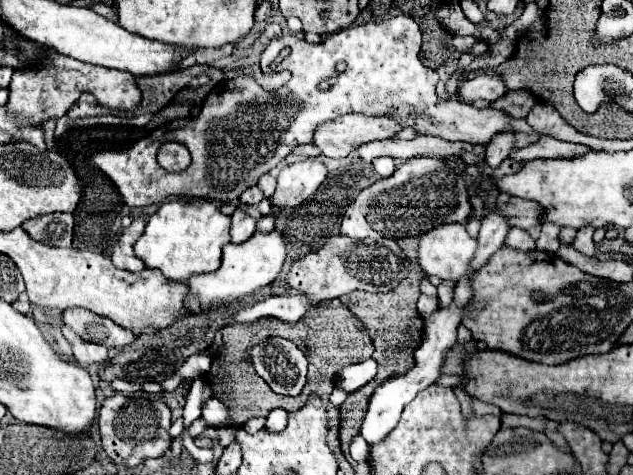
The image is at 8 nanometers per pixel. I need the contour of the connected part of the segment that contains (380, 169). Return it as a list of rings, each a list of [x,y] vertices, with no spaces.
[[[376,157],[372,161],[372,165],[380,177],[388,177],[394,171],[394,159],[392,157]]]

